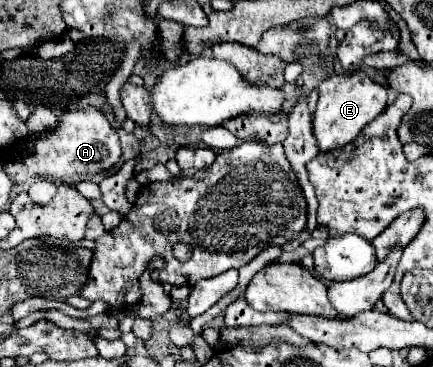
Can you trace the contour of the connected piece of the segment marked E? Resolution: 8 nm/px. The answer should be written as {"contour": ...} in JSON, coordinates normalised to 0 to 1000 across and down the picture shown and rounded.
{"contour":[[[836,193],[771,204],[734,248],[739,270],[730,308],[721,313],[721,357],[739,411],[767,411],[776,401],[794,401],[808,384],[818,384],[831,368],[831,357],[887,302],[896,270],[891,237],[859,221]]]}

